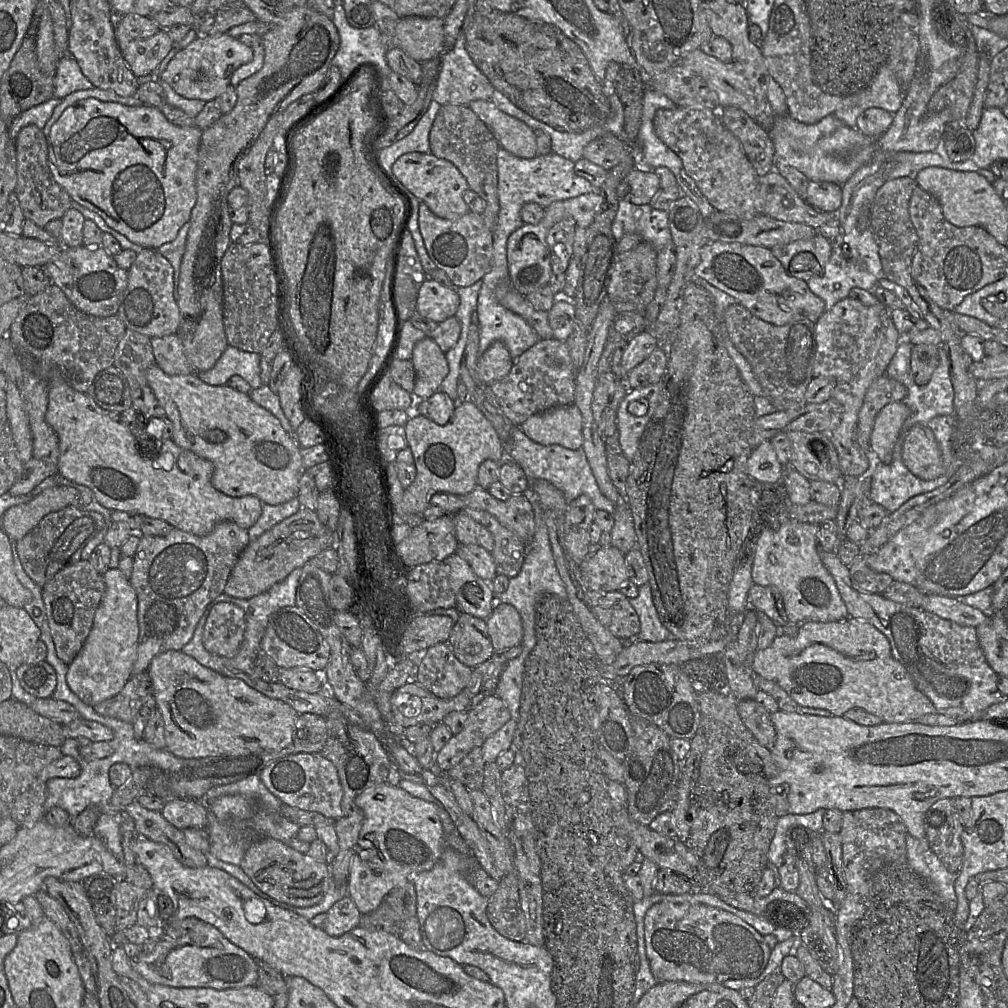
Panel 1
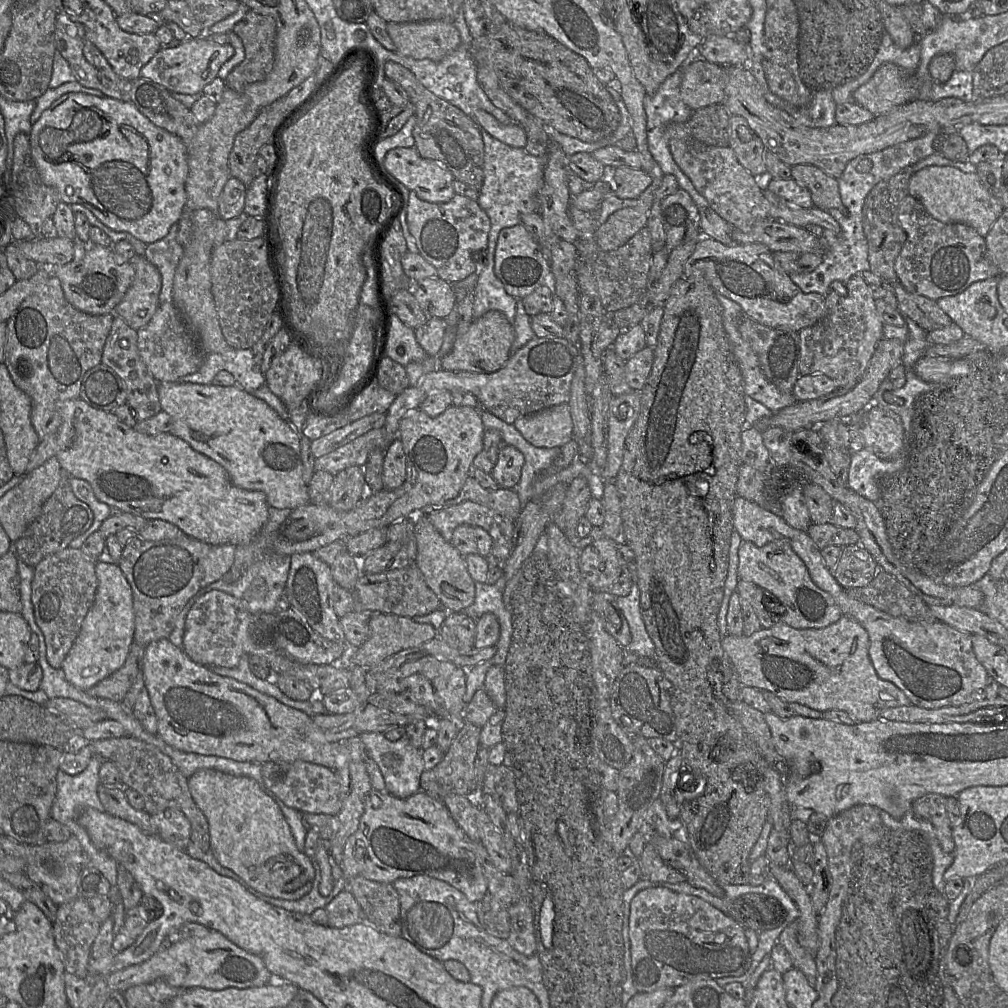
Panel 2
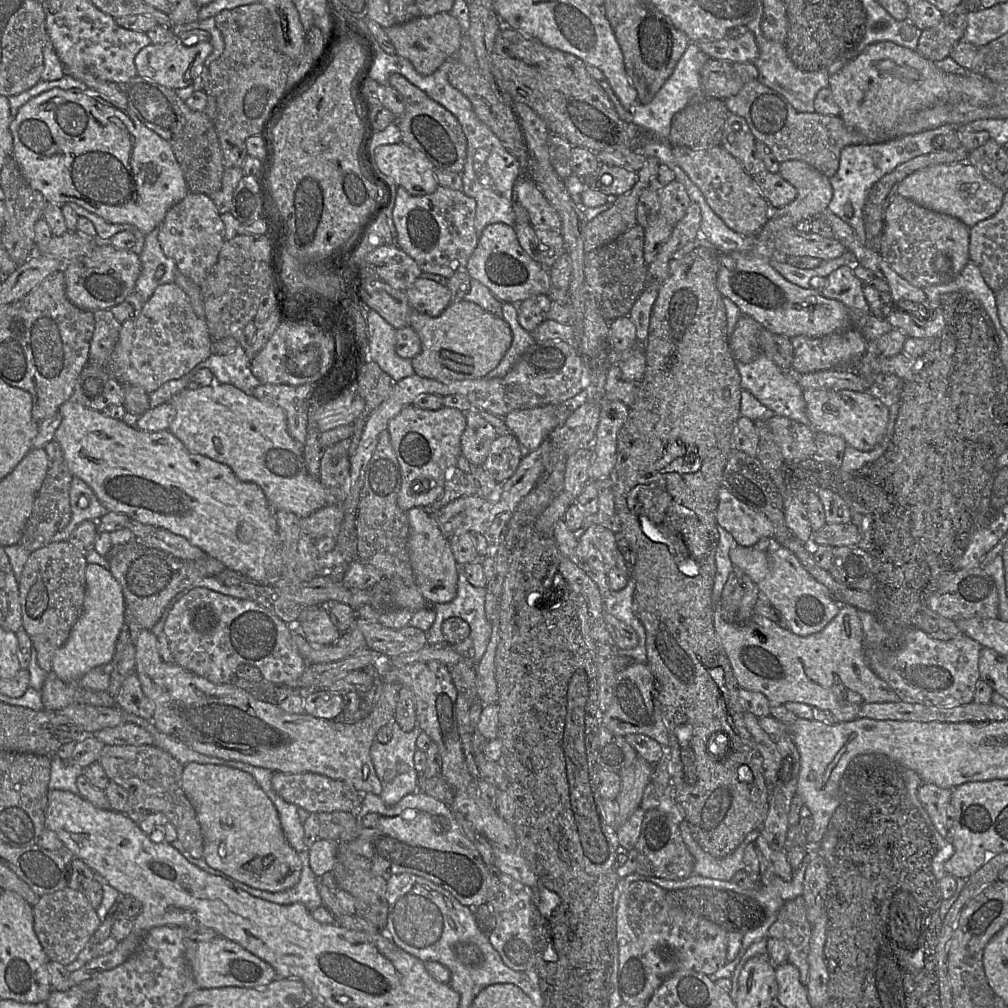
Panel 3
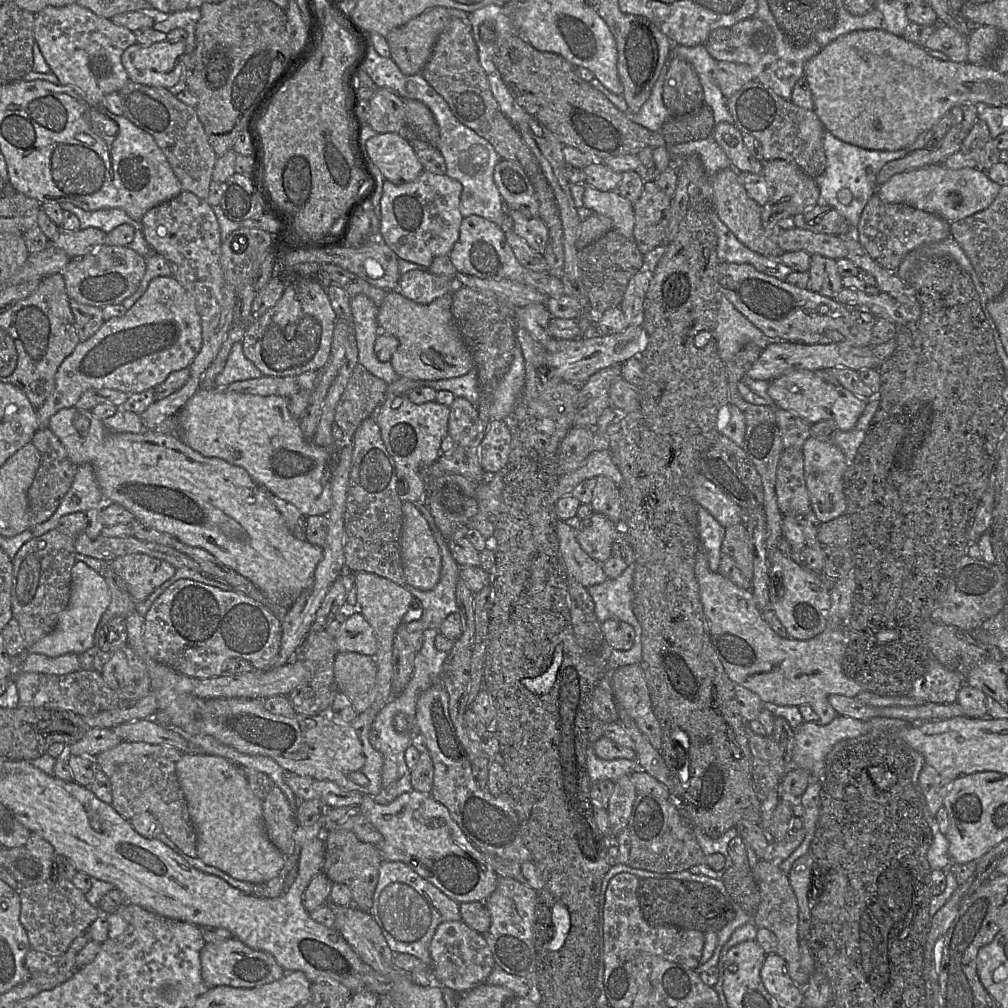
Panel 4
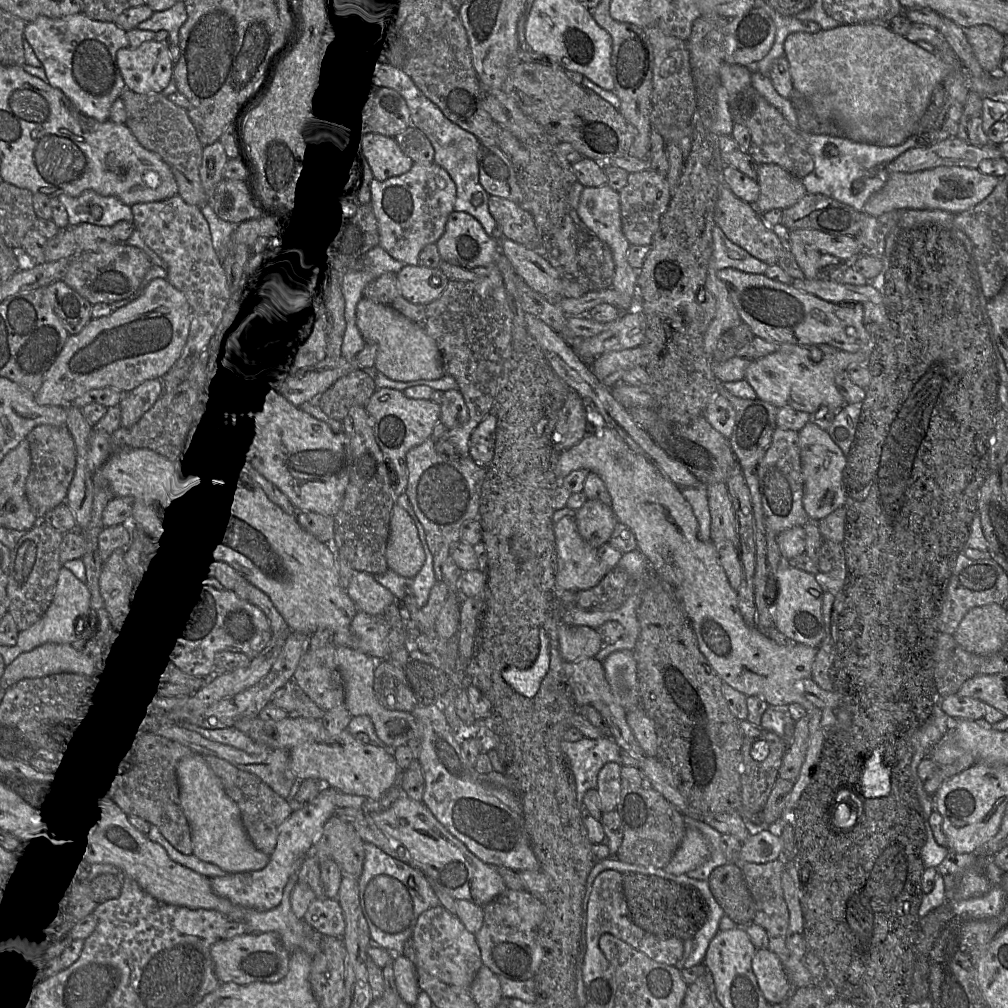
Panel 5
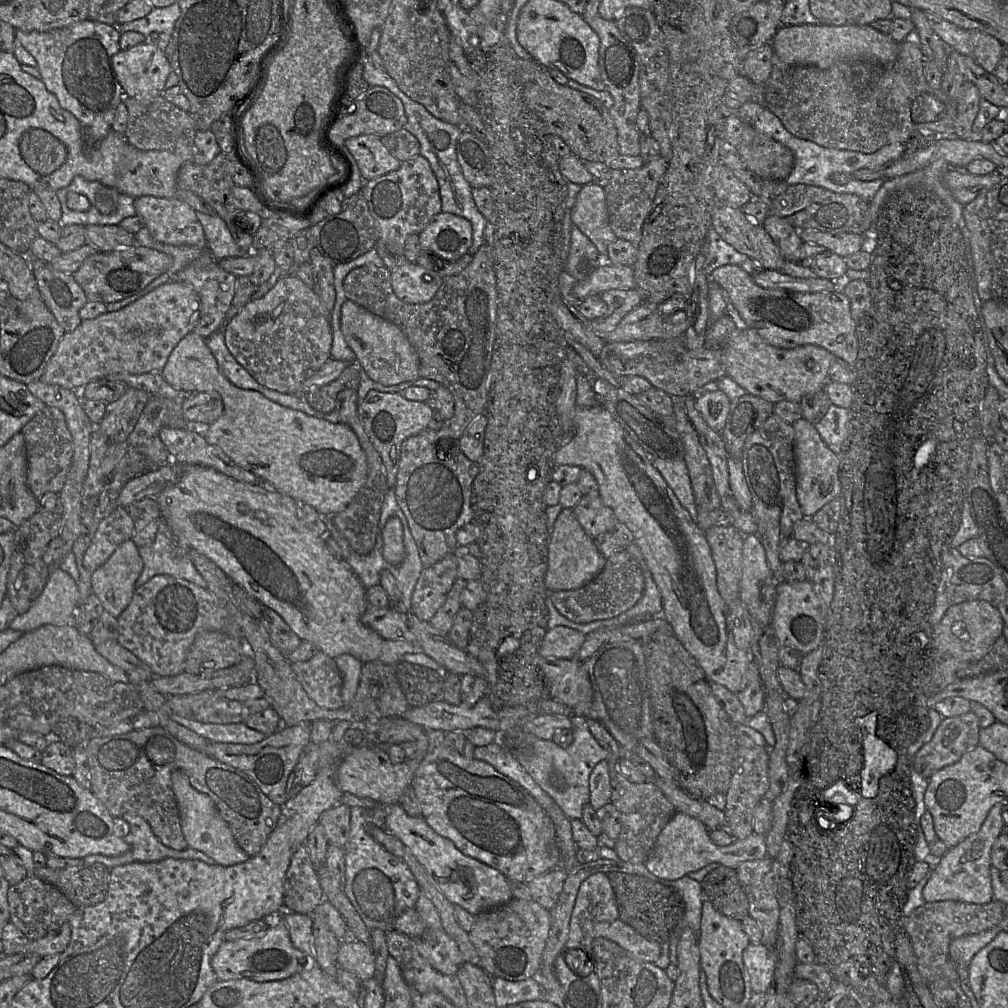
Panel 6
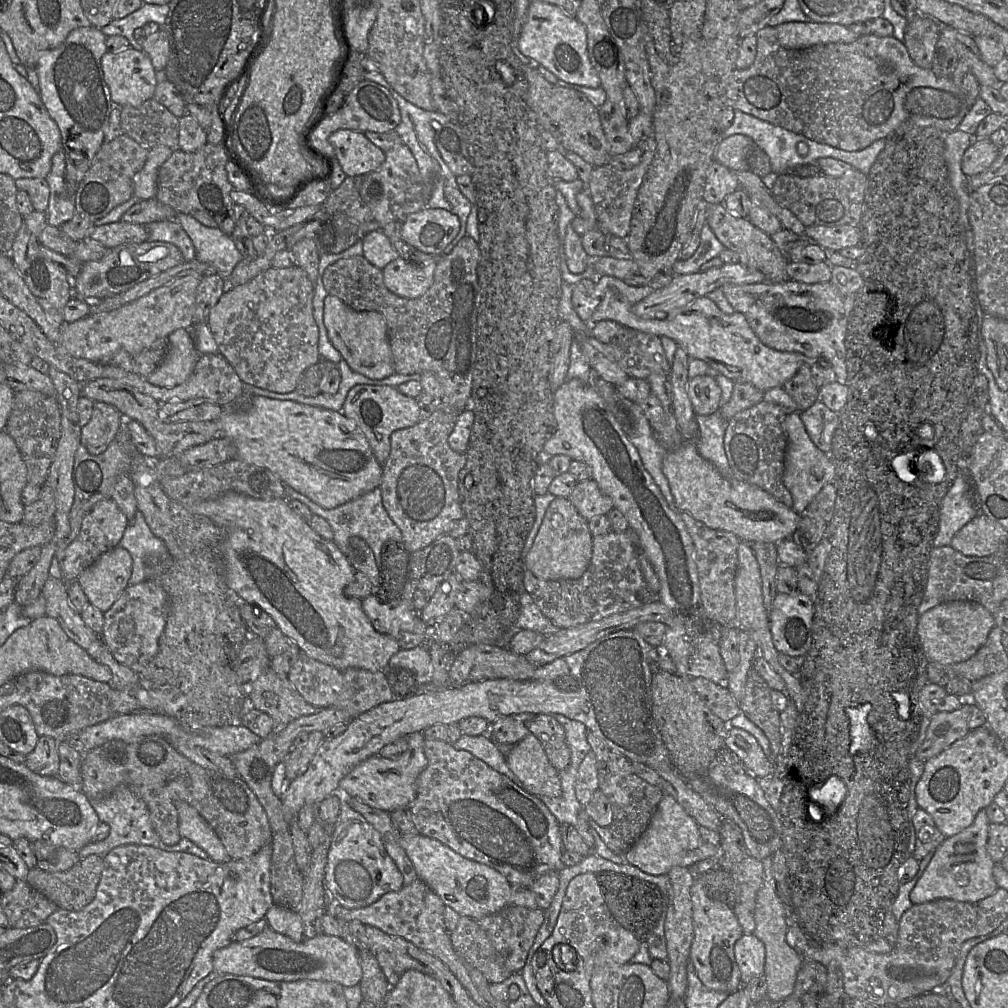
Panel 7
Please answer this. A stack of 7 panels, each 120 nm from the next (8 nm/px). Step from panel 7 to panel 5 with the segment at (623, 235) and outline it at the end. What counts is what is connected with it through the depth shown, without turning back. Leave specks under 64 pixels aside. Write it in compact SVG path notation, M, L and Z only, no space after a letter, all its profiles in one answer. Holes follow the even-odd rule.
M652 169L630 173L619 195L622 228L626 238L632 245L650 245L672 195L667 176L659 175Z

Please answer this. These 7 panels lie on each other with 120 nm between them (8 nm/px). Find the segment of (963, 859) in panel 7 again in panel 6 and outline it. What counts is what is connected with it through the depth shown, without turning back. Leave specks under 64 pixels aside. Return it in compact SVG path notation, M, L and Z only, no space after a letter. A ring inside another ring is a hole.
M995 804L977 833L970 835L957 846L949 848L936 860L932 871L930 866L930 877L922 891L926 902L952 900L987 904L993 900L990 876L991 849L996 839L1004 832L1005 824L1002 818L1004 804Z

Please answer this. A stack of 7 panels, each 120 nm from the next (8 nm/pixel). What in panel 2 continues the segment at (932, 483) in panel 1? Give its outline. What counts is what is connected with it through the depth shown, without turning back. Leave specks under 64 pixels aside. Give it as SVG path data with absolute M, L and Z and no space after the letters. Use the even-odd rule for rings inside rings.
M854 446L851 451L848 486L865 498L878 503L881 499L879 479L902 470L906 461L907 448L906 455L882 459L863 446Z

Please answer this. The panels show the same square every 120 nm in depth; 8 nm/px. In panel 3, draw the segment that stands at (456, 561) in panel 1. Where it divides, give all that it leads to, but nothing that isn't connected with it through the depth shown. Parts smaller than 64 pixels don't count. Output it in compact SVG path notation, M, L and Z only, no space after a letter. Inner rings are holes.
M413 507L407 512L409 520L408 554L415 577L414 584L429 604L452 601L457 594L457 582L460 566L457 564L449 539L447 539L431 515L423 507Z

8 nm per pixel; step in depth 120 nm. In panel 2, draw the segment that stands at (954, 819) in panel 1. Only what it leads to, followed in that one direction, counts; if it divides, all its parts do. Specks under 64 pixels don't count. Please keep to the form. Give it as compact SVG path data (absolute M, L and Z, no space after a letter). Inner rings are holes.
M936 793L926 794L914 801L913 812L916 817L931 823L941 849L946 853L954 853L955 842L947 813L947 797Z

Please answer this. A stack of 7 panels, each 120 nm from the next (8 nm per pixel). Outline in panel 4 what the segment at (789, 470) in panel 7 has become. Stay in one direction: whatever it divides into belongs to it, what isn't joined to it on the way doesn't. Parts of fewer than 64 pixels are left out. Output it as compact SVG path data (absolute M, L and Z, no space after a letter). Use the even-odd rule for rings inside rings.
M810 436L802 447L804 473L811 508L821 523L829 522L847 512L847 500L843 492L843 476L849 461L834 441Z

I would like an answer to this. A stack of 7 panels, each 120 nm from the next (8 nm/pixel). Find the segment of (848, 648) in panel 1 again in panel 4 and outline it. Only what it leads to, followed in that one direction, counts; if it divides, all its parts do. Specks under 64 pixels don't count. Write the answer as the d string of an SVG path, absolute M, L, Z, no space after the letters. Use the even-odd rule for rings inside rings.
M699 548L696 555L695 575L699 584L700 598L705 617L708 622L712 646L723 664L729 678L739 686L757 694L761 701L777 706L810 706L818 715L821 725L829 724L838 714L828 701L831 695L857 697L863 692L861 686L843 671L842 663L847 647L847 623L852 613L852 598L856 589L856 580L852 570L850 573L835 581L830 588L832 605L828 613L826 629L809 640L783 638L776 634L765 622L762 612L758 609L751 590L745 590L719 572L713 572L708 565L706 553Z

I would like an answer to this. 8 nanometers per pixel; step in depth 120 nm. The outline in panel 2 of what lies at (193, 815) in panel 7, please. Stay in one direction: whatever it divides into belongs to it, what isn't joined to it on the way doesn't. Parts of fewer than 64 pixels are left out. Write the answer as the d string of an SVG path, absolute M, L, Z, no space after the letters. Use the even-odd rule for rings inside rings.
M200 769L187 782L195 804L208 821L210 851L222 866L273 898L299 900L311 890L316 874L313 863L297 849L281 809L256 780Z

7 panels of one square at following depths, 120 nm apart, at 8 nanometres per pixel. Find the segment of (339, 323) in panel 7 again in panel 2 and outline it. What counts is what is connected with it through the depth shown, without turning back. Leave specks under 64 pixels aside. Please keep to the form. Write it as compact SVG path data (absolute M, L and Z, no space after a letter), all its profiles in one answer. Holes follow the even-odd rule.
M488 311L480 318L473 320L464 334L457 335L452 350L440 359L440 369L482 374L496 372L511 357L514 338L514 327L505 316L498 311Z

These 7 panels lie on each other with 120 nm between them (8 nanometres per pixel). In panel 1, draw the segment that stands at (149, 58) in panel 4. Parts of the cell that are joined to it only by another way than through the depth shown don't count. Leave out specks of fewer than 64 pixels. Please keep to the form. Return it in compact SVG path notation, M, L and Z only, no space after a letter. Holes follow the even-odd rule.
M222 33L215 36L198 36L185 48L177 51L166 68L156 79L168 83L178 94L187 99L205 102L215 100L231 85L234 72L253 59L253 50L233 36Z

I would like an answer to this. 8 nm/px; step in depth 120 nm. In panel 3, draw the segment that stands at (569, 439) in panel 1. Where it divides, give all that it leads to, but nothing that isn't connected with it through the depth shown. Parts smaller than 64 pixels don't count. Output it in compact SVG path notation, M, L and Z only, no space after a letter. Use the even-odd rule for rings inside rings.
M555 404L514 410L503 419L521 445L522 456L523 451L537 449L555 428L562 425L560 408Z

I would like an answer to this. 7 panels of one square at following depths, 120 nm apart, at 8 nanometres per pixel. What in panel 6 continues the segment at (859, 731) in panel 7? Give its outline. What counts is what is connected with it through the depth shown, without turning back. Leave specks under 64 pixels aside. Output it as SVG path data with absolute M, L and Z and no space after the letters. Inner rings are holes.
M872 711L855 719L863 733L863 765L860 772L860 795L873 798L878 793L879 780L892 771L897 753L875 735L877 712Z

